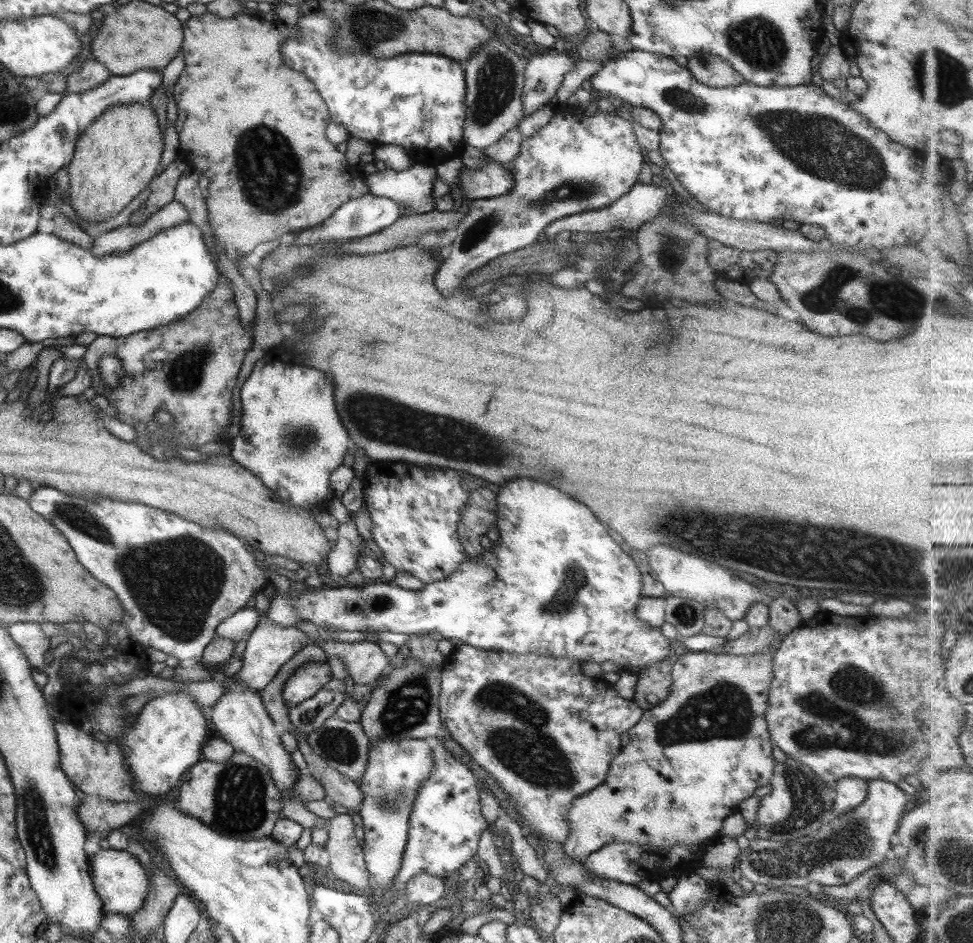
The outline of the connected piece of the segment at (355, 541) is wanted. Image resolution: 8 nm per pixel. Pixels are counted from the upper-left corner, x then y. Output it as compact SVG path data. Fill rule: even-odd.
M349 513L349 520L347 522L343 522L343 524L338 524L335 532L334 538L335 542L332 544L331 551L327 554L327 570L329 570L329 579L331 582L339 587L345 587L345 582L347 576L353 572L353 570L357 570L357 557L359 557L359 553L364 548L363 540L359 537L357 530L355 529L354 521L352 520L353 515Z

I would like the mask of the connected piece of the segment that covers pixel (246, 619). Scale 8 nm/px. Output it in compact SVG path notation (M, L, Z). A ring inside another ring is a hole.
M252 604L237 610L223 619L216 627L214 634L228 638L236 644L239 640L246 640L249 633L257 624L258 614Z

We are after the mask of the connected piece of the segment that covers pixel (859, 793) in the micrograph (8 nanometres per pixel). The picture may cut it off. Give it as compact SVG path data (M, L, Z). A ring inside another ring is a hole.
M847 777L838 780L833 786L835 796L833 800L833 812L841 814L841 812L851 812L855 807L861 805L865 801L868 791L866 780L860 778Z

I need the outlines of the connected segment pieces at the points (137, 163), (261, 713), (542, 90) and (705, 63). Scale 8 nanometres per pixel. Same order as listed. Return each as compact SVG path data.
M145 104L115 105L101 113L77 139L67 166L68 205L85 222L99 222L123 210L160 168L163 134Z
M227 681L224 684L224 691L219 698L210 706L211 724L218 732L219 738L228 742L235 753L245 753L247 756L260 762L268 770L270 777L274 780L275 786L279 791L279 802L281 802L281 814L283 818L292 820L303 828L312 826L324 827L327 820L320 819L310 813L305 808L303 801L297 801L291 793L292 784L297 778L297 769L293 765L290 755L283 749L279 736L273 729L274 722L269 718L268 712L262 703L260 693L248 689L243 683L237 681Z
M541 49L523 63L523 83L521 96L522 118L550 105L563 76L573 70L575 60L566 52Z
M708 53L693 54L691 57L687 58L687 60L686 68L693 76L693 79L705 86L728 87L744 82L744 80L741 79L741 75L729 67L729 63L717 56Z

